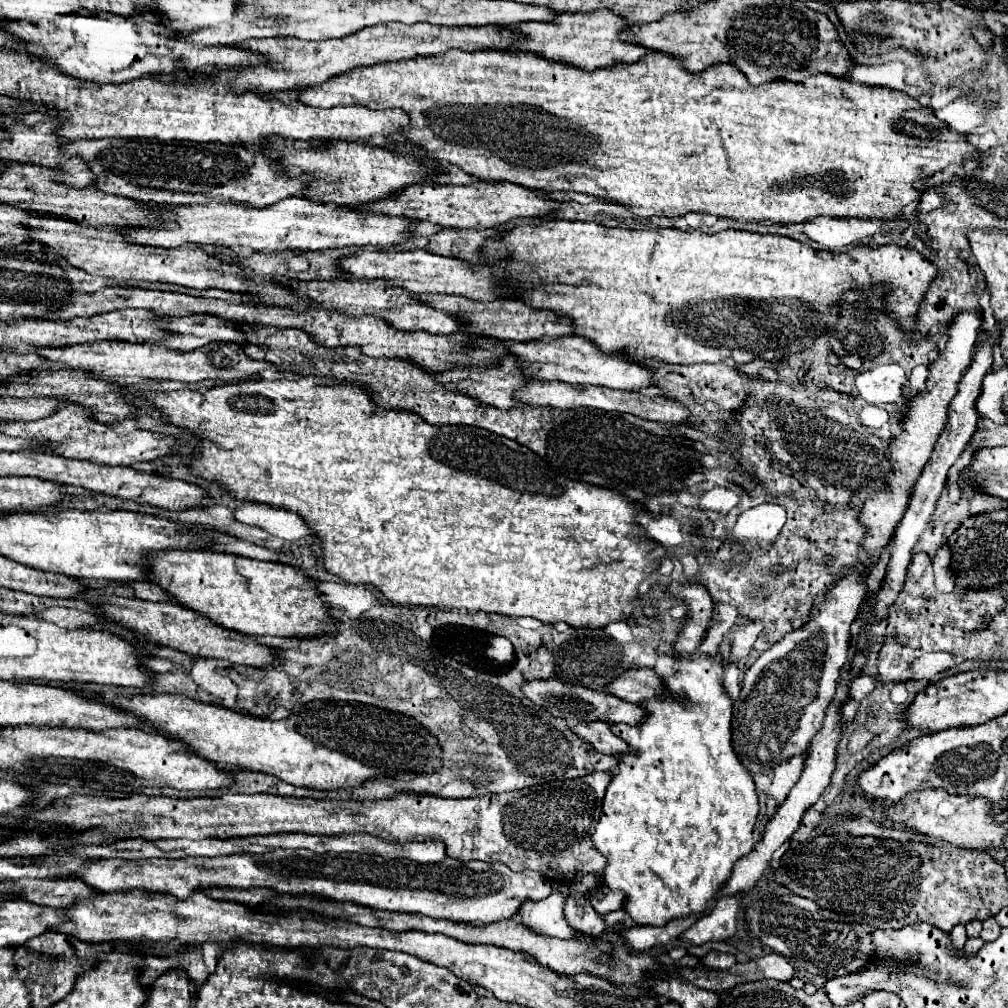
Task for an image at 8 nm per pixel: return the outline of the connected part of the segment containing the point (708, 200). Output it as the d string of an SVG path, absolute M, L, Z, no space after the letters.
M449 50L437 56L417 56L413 60L401 62L385 62L365 68L355 68L345 74L333 76L321 86L303 88L299 92L299 102L305 106L315 108L329 108L329 106L367 106L373 110L383 108L401 108L409 114L409 126L401 132L401 136L411 142L413 146L423 148L431 158L443 160L447 164L459 166L463 172L477 176L479 180L491 182L511 182L519 184L529 190L545 190L545 192L583 192L591 194L599 200L609 200L621 206L627 206L635 218L651 218L651 216L685 216L687 212L699 214L713 214L723 218L733 218L739 222L757 222L757 220L771 220L779 224L787 222L801 222L811 220L813 216L845 216L845 218L873 218L873 220L889 220L897 218L901 210L911 204L919 202L919 194L913 190L913 184L921 178L929 178L939 170L945 170L949 164L963 166L965 160L977 158L979 150L971 146L965 136L951 132L935 118L931 110L921 106L915 98L887 90L887 88L873 88L863 84L853 84L843 78L835 78L829 74L811 76L805 84L793 84L775 80L773 84L761 84L753 88L733 64L713 64L711 68L689 74L681 68L679 60L667 54L649 52L641 56L633 64L613 64L607 68L597 68L593 72L549 62L535 54L523 54L517 50Z

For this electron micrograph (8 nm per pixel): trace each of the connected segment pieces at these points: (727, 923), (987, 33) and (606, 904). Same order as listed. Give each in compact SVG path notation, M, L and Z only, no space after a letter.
M741 894L719 898L707 916L701 916L687 932L683 932L681 940L691 944L705 944L731 938L737 928L739 902Z
M973 28L973 36L975 40L981 44L981 48L991 48L993 40L995 40L995 34L991 30L985 30L985 28Z
M599 886L591 892L591 898L589 898L593 910L601 916L609 914L609 912L615 912L615 910L621 910L623 904L625 904L625 892L621 890L611 890L609 886Z

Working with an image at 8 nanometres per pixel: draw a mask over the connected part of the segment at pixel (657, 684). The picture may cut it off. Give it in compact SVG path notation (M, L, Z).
M635 668L635 670L623 672L617 680L607 684L607 690L625 702L639 704L645 698L653 698L655 694L661 694L663 684L655 670Z

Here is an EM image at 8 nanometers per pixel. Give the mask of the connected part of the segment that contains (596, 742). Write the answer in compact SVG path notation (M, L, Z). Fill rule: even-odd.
M581 722L577 726L571 728L579 740L583 740L585 744L589 744L593 750L603 752L603 754L621 754L625 750L629 750L629 746L625 742L621 742L617 736L611 734L611 726L605 722Z

